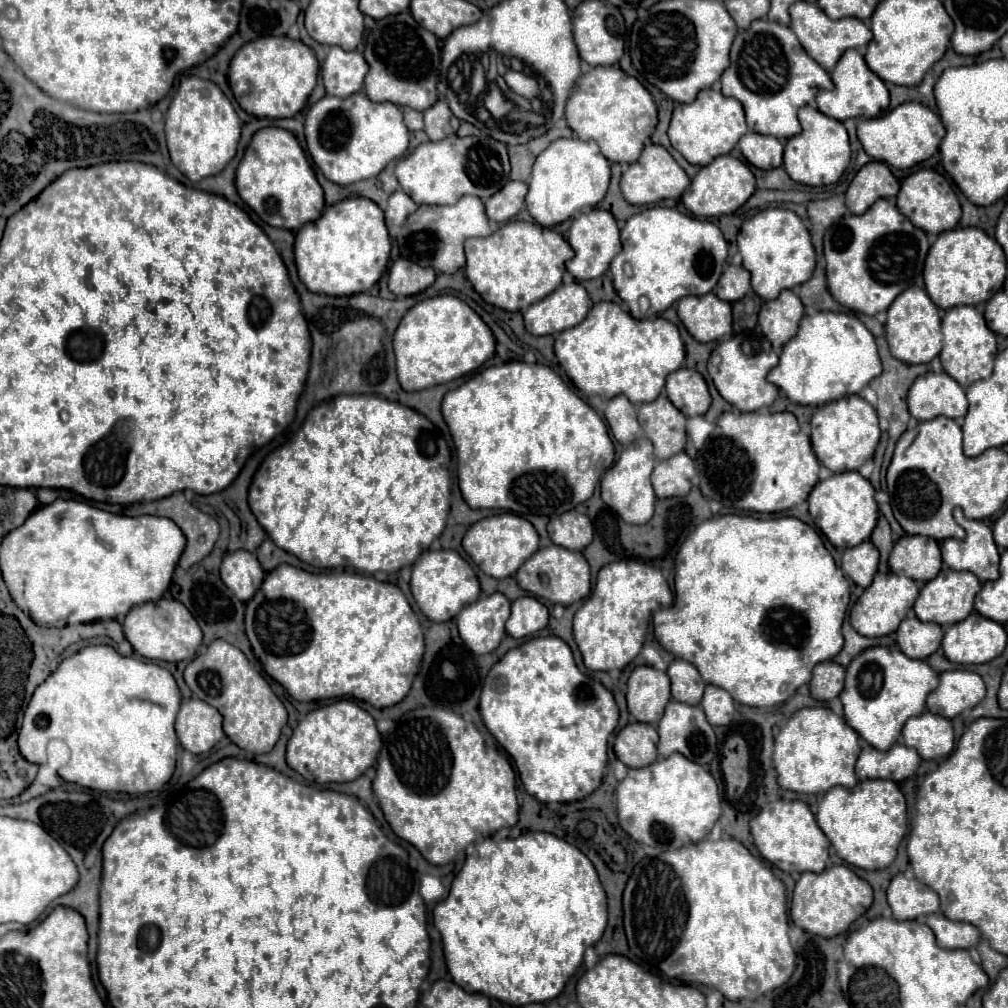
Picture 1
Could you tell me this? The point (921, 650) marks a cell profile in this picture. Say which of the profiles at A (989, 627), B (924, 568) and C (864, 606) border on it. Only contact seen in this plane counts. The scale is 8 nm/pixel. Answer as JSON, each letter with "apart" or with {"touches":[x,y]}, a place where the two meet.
{"A":{"touches":[942,638]},"B":"apart","C":{"touches":[900,623]}}

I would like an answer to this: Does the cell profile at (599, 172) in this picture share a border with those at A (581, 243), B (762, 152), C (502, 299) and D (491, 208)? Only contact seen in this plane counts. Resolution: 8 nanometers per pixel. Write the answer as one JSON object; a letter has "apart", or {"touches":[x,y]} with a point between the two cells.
{"A":{"touches":[581,210]},"B":"apart","C":{"touches":[544,225]},"D":{"touches":[524,196]}}

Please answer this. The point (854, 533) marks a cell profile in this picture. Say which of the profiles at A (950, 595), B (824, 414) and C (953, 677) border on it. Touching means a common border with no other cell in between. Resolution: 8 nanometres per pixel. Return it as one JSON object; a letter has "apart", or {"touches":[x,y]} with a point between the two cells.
{"A":"apart","B":{"touches":[843,471]},"C":"apart"}

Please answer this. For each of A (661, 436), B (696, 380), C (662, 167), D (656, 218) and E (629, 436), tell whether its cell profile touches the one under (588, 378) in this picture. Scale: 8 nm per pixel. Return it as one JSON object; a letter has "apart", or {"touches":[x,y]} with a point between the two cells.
{"A":{"touches":[650,401]},"B":{"touches":[668,374]},"C":"apart","D":{"touches":[632,314]},"E":{"touches":[622,395]}}

